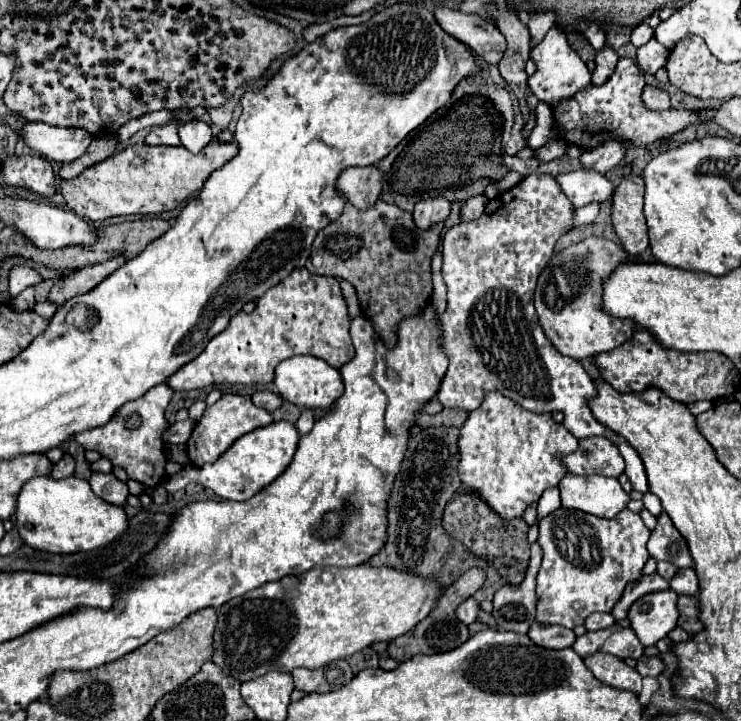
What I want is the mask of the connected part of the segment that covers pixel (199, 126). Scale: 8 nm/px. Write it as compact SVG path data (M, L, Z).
M194 119L194 121L186 123L184 127L180 127L178 135L180 135L182 145L192 153L200 153L214 137L210 123L200 121L200 119Z

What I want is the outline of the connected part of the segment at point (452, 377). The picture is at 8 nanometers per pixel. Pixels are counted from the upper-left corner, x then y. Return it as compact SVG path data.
M528 175L510 191L488 201L484 213L478 219L458 223L444 233L442 277L448 287L448 307L442 313L440 321L444 327L444 351L450 357L450 365L442 379L438 401L450 409L474 411L484 403L486 393L496 391L532 413L560 411L564 413L566 429L576 439L604 435L612 443L616 443L626 461L626 475L632 487L640 493L648 493L648 479L638 453L624 439L620 439L610 429L600 425L588 409L588 401L596 395L592 379L588 379L588 373L584 371L580 361L566 359L564 355L558 355L554 347L550 347L550 339L546 339L546 333L542 331L538 315L534 311L532 299L538 275L550 261L558 239L572 229L574 229L574 205L560 191L554 177Z

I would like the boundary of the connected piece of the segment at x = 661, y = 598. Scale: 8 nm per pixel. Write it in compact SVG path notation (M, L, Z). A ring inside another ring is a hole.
M666 589L640 597L632 603L628 619L644 645L656 645L678 625L678 593Z

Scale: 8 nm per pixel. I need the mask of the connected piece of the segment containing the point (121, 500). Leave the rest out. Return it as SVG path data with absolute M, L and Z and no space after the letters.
M92 473L90 487L104 501L108 501L112 505L126 505L128 487L124 481L116 479L112 473Z

